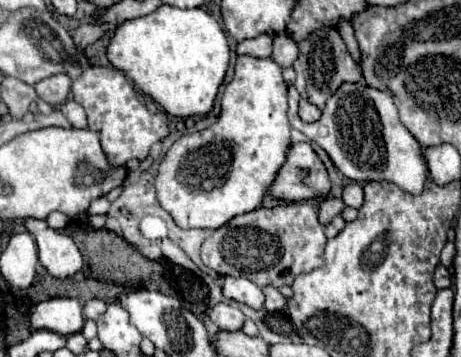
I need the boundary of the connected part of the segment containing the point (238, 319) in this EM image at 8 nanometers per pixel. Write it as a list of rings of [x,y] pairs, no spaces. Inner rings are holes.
[[[220,302],[216,304],[212,310],[210,310],[210,320],[220,328],[220,330],[226,330],[226,332],[234,332],[234,330],[240,330],[242,324],[244,324],[244,314],[236,308],[236,306],[230,306],[226,302]]]

